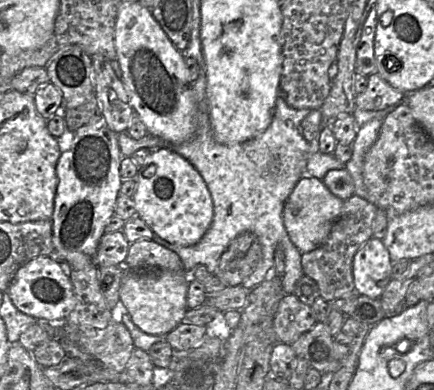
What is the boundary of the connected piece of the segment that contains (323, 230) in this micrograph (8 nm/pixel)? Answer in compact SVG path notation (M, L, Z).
M307 171L303 174L283 210L286 231L301 253L310 252L325 241L340 215L343 204L344 201L331 193L322 180L312 177Z

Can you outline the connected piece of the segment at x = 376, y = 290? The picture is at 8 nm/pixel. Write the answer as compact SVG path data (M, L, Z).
M371 237L353 258L355 291L372 299L380 298L391 280L392 266L389 251L383 241Z

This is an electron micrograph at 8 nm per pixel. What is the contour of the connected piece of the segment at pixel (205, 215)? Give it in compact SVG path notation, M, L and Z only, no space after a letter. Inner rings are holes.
M161 146L153 150L144 165L139 166L133 201L137 216L142 218L156 235L169 243L182 246L197 244L209 229L214 217L213 200L206 182L198 170L171 146Z

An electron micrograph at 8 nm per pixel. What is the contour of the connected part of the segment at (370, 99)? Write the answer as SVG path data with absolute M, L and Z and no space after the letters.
M378 73L368 76L365 92L356 95L356 107L361 110L378 111L401 101L405 94L389 85Z

